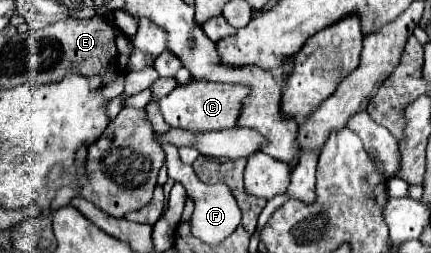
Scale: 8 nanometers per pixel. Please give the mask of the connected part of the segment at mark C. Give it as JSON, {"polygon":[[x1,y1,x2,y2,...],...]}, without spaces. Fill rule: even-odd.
{"polygon":[[191,81,189,85,179,85,171,95,159,99,161,113,171,127,191,129,191,131,207,131,207,129,227,129,237,125,237,117,241,115,241,101,249,95,245,85,229,85,229,83,209,83,209,81]]}

